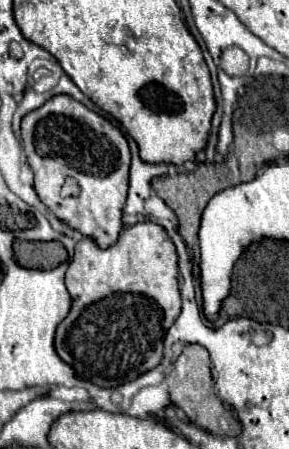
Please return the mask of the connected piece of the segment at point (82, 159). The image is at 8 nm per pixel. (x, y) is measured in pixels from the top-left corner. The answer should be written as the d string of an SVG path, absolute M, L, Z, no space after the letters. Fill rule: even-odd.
M55 95L43 107L27 113L21 121L21 139L23 151L27 155L27 163L35 173L35 191L39 199L69 227L77 229L81 235L93 237L99 247L111 247L117 241L123 223L121 213L127 199L129 187L129 165L131 165L131 151L123 133L107 121L103 115L87 109L83 103L71 99L69 95ZM67 177L77 179L81 193L79 197L61 197L61 187Z

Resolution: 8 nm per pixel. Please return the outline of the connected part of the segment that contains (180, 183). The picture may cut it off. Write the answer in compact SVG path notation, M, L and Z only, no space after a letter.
M199 165L195 171L191 173L179 173L175 177L157 177L151 181L153 191L175 211L177 219L179 219L179 233L183 235L185 243L193 249L195 255L199 255L199 223L201 223L201 213L205 209L205 205L209 203L209 199L221 191L221 173L217 169L217 165Z

